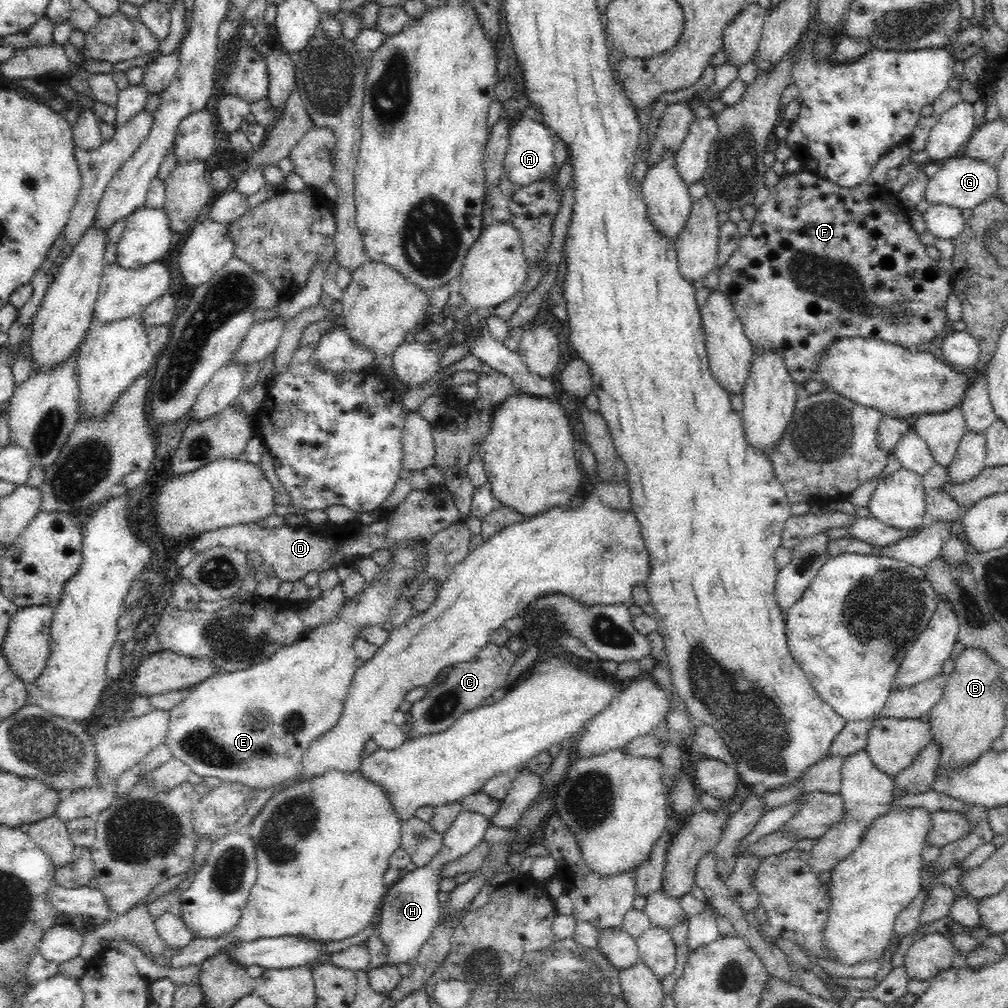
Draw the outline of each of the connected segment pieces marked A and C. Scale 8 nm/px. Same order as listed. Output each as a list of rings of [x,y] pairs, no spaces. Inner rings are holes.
[[[521,116],[509,128],[509,143],[504,157],[505,178],[518,187],[532,184],[554,172],[552,152],[556,139],[550,135],[547,127],[536,119]]]
[[[489,642],[470,660],[452,665],[446,677],[439,683],[434,682],[427,687],[424,698],[405,707],[412,713],[412,725],[414,725],[410,730],[412,738],[436,734],[450,728],[461,714],[479,707],[482,700],[492,696],[496,689],[507,688],[506,680],[517,658],[518,653],[510,650],[506,645]]]

